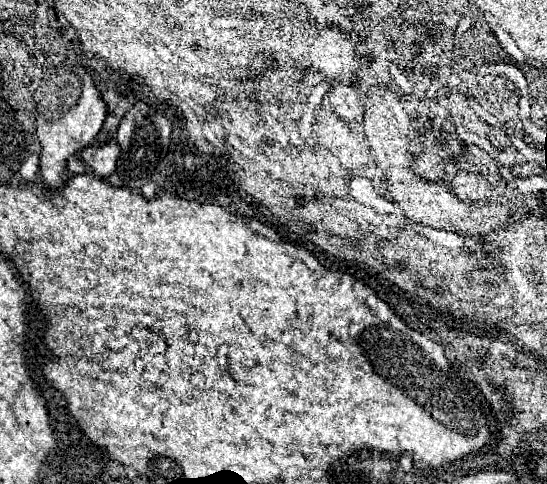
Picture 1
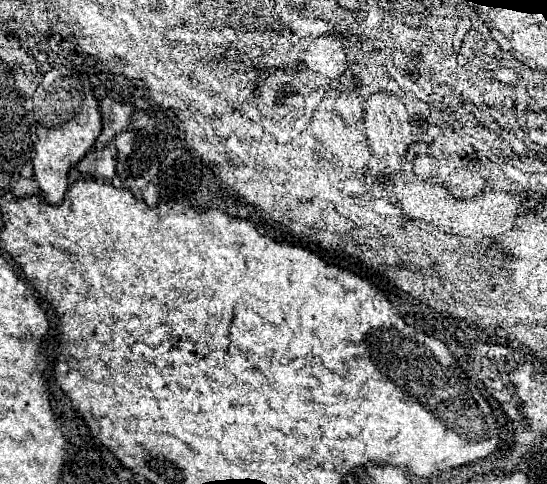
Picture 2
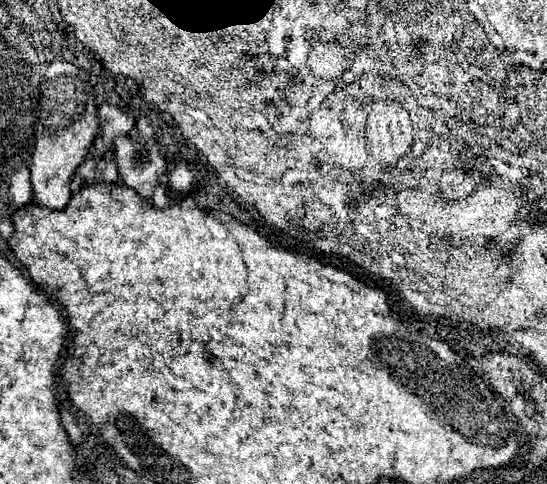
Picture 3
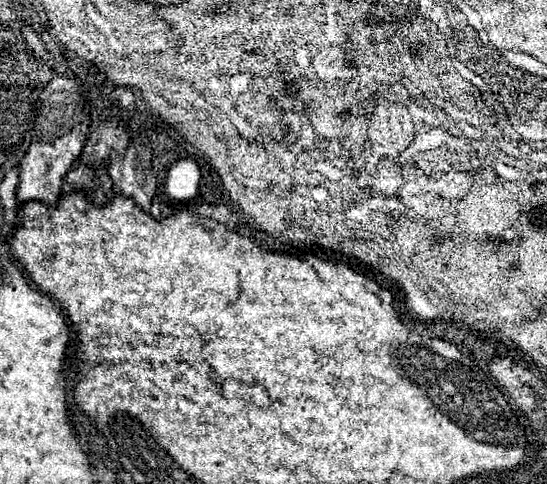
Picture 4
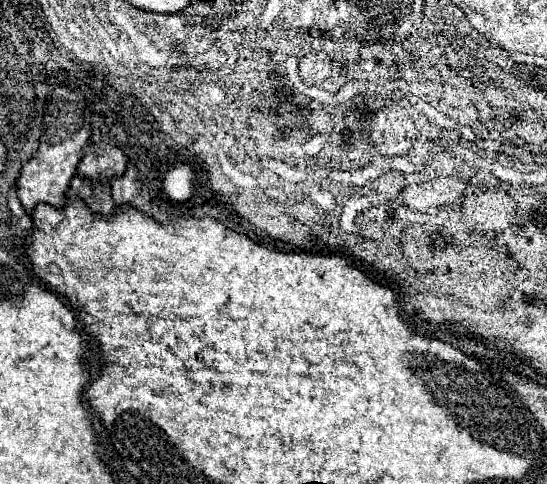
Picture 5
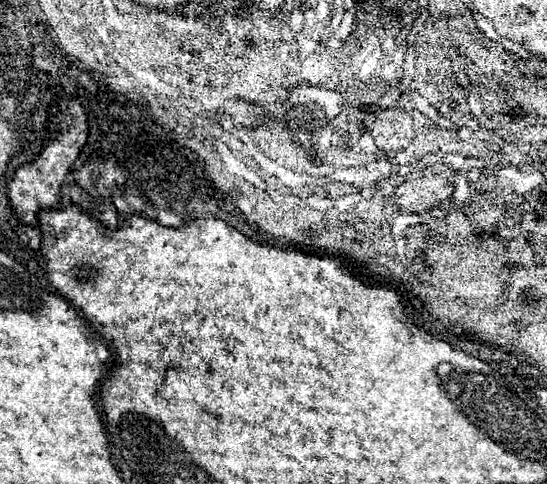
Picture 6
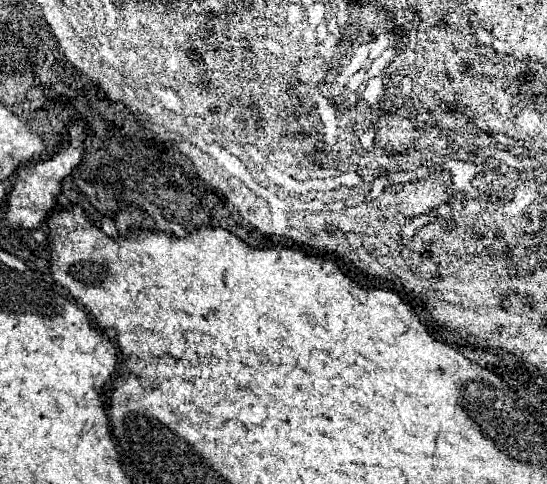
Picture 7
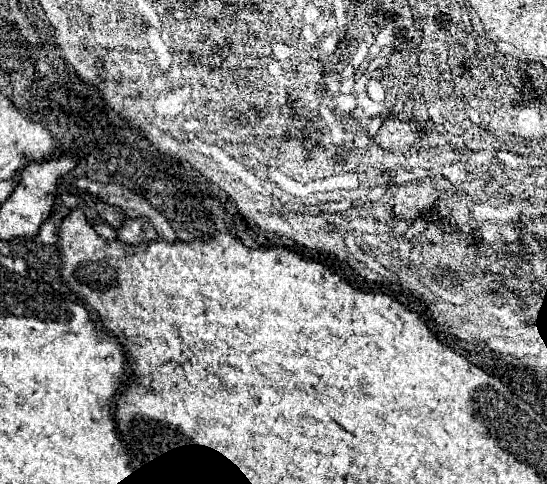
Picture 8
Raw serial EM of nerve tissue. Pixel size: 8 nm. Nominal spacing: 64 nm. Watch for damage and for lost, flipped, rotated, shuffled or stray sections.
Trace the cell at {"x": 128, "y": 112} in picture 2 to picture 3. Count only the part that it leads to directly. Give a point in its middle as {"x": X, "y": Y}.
{"x": 112, "y": 120}

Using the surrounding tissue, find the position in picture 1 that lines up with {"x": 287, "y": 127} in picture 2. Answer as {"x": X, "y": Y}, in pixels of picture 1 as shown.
{"x": 287, "y": 127}

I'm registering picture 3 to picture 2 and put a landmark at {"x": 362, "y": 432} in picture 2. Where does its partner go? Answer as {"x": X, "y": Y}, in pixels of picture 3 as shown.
{"x": 368, "y": 435}

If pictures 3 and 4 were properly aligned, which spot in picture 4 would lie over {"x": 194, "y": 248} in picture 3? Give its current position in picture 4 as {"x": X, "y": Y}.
{"x": 188, "y": 256}

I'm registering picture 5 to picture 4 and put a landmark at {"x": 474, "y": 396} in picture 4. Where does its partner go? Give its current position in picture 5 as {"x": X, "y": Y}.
{"x": 475, "y": 398}

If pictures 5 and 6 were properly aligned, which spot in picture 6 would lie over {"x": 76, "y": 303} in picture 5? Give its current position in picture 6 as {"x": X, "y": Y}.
{"x": 79, "y": 306}

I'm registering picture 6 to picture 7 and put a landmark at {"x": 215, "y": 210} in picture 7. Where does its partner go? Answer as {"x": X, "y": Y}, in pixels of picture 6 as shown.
{"x": 220, "y": 208}

